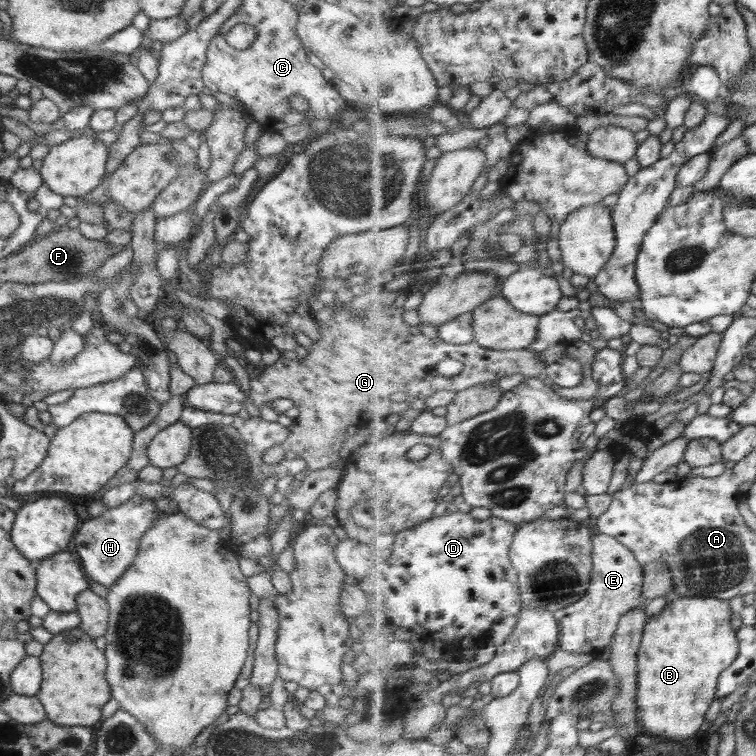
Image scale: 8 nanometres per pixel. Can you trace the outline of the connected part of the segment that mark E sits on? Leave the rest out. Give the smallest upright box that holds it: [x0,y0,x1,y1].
[556,533,645,654]

